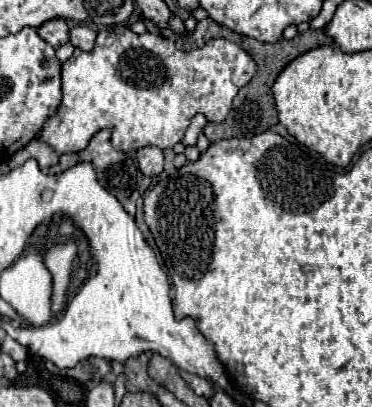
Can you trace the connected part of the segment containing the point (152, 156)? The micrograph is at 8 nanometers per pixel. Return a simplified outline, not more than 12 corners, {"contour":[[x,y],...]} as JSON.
{"contour":[[137,150],[137,164],[145,176],[159,176],[163,150]]}

